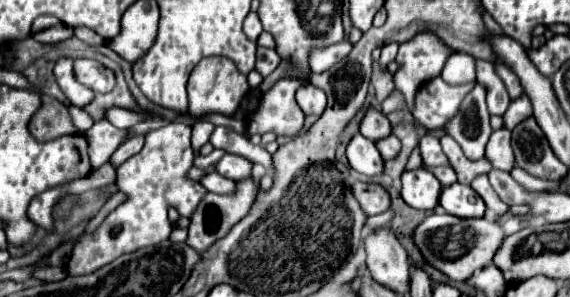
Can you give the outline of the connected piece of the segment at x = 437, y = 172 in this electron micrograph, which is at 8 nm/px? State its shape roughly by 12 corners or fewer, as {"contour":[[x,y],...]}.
{"contour":[[438,166],[432,174],[442,186],[456,182],[456,174],[450,166]]}

